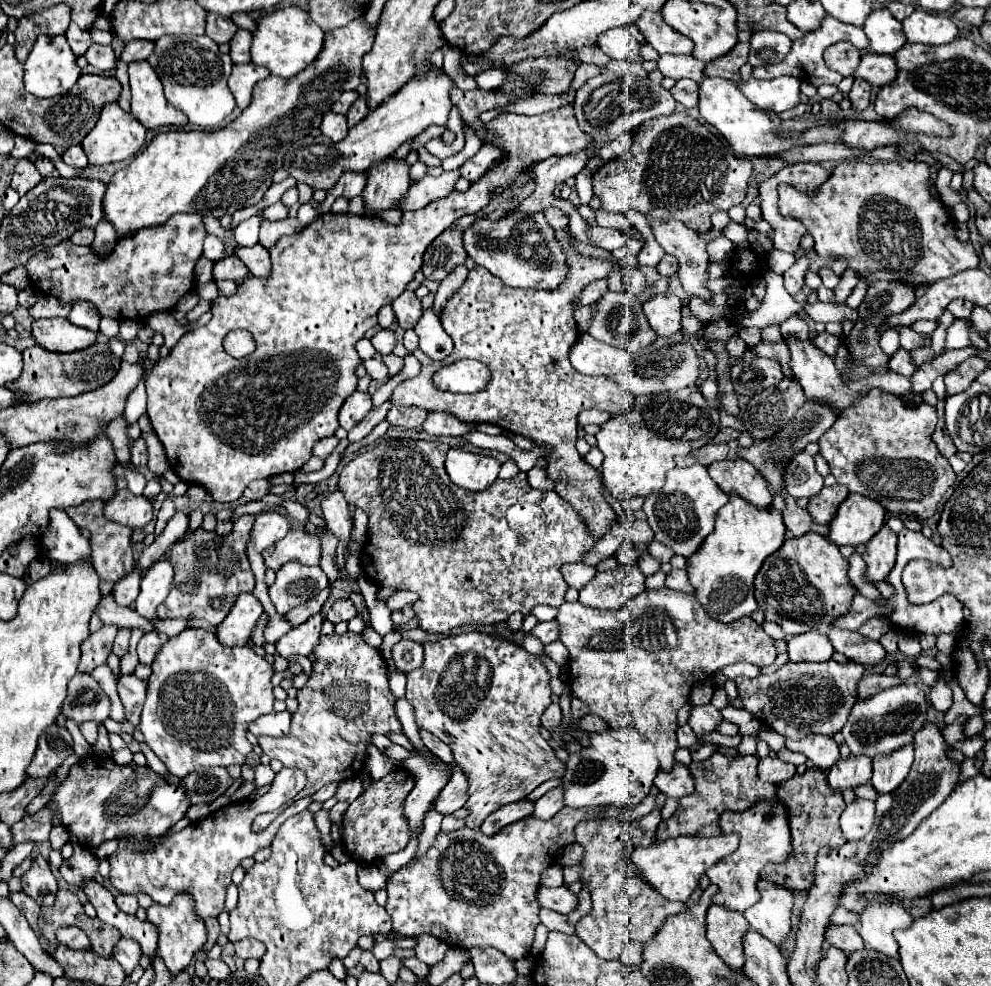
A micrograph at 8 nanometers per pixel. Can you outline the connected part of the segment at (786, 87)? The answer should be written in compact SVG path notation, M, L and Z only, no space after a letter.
M777 77L771 81L749 79L739 89L759 109L781 113L781 111L787 111L787 109L793 109L795 105L799 105L799 101L801 101L799 85L801 85L801 81L795 77Z

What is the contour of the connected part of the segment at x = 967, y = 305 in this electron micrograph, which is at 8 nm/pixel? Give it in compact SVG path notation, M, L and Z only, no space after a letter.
M953 299L947 309L953 313L953 317L959 317L959 319L969 319L971 317L971 311L975 309L975 303L973 301L965 301L965 299Z

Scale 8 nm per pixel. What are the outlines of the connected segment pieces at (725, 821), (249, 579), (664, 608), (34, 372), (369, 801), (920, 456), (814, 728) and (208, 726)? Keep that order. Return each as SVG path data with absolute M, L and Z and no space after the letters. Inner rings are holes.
M761 801L759 805L753 805L747 813L723 813L719 819L719 827L723 833L735 833L739 835L739 847L729 857L715 863L711 869L705 871L711 883L719 887L719 891L713 895L713 903L743 913L749 909L757 899L759 893L755 891L755 885L759 881L759 871L765 867L765 863L783 863L791 851L791 835L787 829L787 811L783 811L783 805L767 805Z
M243 515L237 519L229 535L217 535L215 531L205 531L203 527L199 527L187 539L177 541L169 555L169 563L175 571L175 577L167 599L157 607L159 617L163 619L197 617L217 627L227 617L237 595L253 591L255 587L255 579L245 555L245 541L251 531L251 525L253 517ZM193 537L197 539L197 545L193 545ZM195 551L199 551L201 555L195 555Z
M647 589L639 597L631 599L623 609L603 611L587 607L581 601L565 601L559 607L559 641L569 649L571 691L583 699L591 713L603 717L609 727L643 727L655 749L661 769L671 769L677 749L677 711L689 701L691 689L699 681L709 681L719 669L747 661L759 667L771 665L777 657L773 639L751 617L741 617L733 623L721 623L707 617L705 609L695 601L693 593L681 593L673 589Z
M95 343L77 353L55 353L47 351L39 345L27 347L23 351L23 371L21 375L7 385L11 391L21 393L25 401L39 401L39 399L57 399L57 397L75 397L87 391L93 391L119 371L121 359L111 353L107 343Z
M395 769L379 781L371 781L369 789L355 799L343 815L343 847L361 863L371 863L377 857L395 853L407 847L411 833L407 833L407 821L403 817L403 801L413 789L413 777L407 769Z
M871 389L865 397L855 399L817 443L831 467L831 475L851 493L879 501L895 515L927 519L935 513L945 491L955 483L949 461L943 459L931 439L935 425L935 407L927 403L913 407L895 395Z
M791 663L777 671L777 683L769 683L769 687L755 687L755 679L737 677L739 697L747 711L765 719L769 727L785 737L803 739L811 733L823 733L833 737L843 729L851 707L855 705L855 689L859 679L863 677L865 667L859 663Z
M185 629L179 635L169 637L169 641L157 651L147 681L147 699L139 723L145 743L177 777L187 777L201 767L243 765L245 757L253 751L253 745L247 741L249 723L273 711L275 697L271 693L271 675L273 667L251 647L227 649L219 645L211 631Z

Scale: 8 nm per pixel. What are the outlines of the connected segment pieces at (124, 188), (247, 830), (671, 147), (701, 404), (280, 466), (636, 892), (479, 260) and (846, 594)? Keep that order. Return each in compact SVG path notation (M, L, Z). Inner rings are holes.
M365 17L331 29L325 33L319 57L307 69L289 79L269 75L259 81L249 107L227 127L217 131L157 133L107 185L103 211L113 223L117 237L127 237L149 225L161 225L173 213L221 217L257 205L271 187L273 173L281 169L283 153L321 125L321 117L331 111L343 91L357 89L361 83L361 57L371 51L373 37L375 27L367 27Z
M281 769L275 775L275 781L271 783L269 791L257 799L247 799L247 801L237 801L229 803L217 811L213 811L209 817L187 825L183 831L169 835L163 841L157 841L153 851L147 853L133 853L129 849L121 849L117 855L111 855L111 885L119 889L121 893L147 893L155 903L169 905L171 899L181 893L181 891L191 891L195 899L195 909L199 911L199 917L217 917L225 909L225 893L227 887L231 885L231 873L233 869L245 859L253 857L259 849L271 845L279 825L291 817L307 809L311 803L309 797L299 799L291 803L267 829L265 833L253 833L251 831L251 821L259 813L273 811L293 799L305 785L307 777L301 769Z
M673 113L669 117L657 117L655 121L643 123L633 145L627 153L607 161L593 173L593 195L601 199L601 209L609 213L627 213L629 209L649 215L659 221L677 219L693 229L697 235L707 235L711 225L711 215L715 211L729 211L745 199L747 181L751 177L751 161L737 157L727 141L719 137L719 131L703 121L697 121L683 113Z
M687 387L675 393L657 393L657 395L639 395L635 405L621 415L611 417L607 423L601 425L597 433L597 447L605 455L601 465L601 479L603 487L615 499L629 499L633 495L647 497L665 485L665 475L669 469L675 467L675 455L687 455L703 445L707 445L715 433L719 431L719 411L705 401L699 387Z
M563 105L559 107L557 111L549 111L549 113L543 113L543 115L517 115L517 113L499 113L493 121L489 121L485 127L483 127L489 135L491 135L491 145L499 147L503 151L503 157L475 183L471 183L471 187L465 191L465 193L459 193L459 191L453 191L449 193L447 197L443 199L437 199L437 201L431 201L429 205L425 205L423 209L417 209L417 211L403 211L403 217L401 217L401 223L399 225L393 225L393 223L387 223L383 219L377 219L377 217L369 217L369 215L351 215L351 213L345 213L345 215L337 215L337 213L325 213L325 215L319 215L311 225L307 225L305 229L301 229L299 233L295 235L287 235L287 237L281 237L271 249L271 273L269 277L255 277L255 275L249 275L247 279L243 279L243 283L239 283L237 287L237 293L231 295L231 297L225 297L225 295L219 295L215 301L213 301L213 317L211 321L205 325L205 327L199 327L199 329L193 329L189 333L185 333L179 343L169 351L169 355L165 359L161 359L151 377L145 381L147 385L147 415L151 419L151 425L153 425L153 431L157 433L157 437L161 439L165 451L167 451L167 459L169 459L169 465L171 469L183 479L183 481L189 481L189 483L201 483L205 485L205 489L211 493L211 497L219 503L233 503L241 497L243 489L253 481L253 479L267 479L267 477L273 477L273 475L279 475L279 473L285 473L285 471L299 471L309 459L311 459L311 449L313 445L323 439L323 437L331 437L335 433L335 429L339 427L337 423L337 411L339 407L343 405L343 401L357 389L357 375L355 375L355 367L359 363L359 355L355 351L355 343L365 335L367 329L375 327L377 325L377 313L383 305L389 305L395 297L399 297L403 291L405 291L405 285L415 277L415 273L421 269L421 261L423 261L423 253L425 249L429 247L429 243L441 235L447 227L451 227L457 219L461 219L463 215L473 215L473 213L479 213L483 211L483 207L493 199L493 193L497 189L507 189L515 183L515 179L519 179L521 173L529 171L531 165L535 163L541 163L549 157L567 157L567 155L575 155L575 153L581 153L585 149L589 149L593 145L593 139L579 129L577 121L575 121L575 113L573 113L573 105ZM233 329L247 329L253 339L255 339L255 345L257 349L247 355L247 357L241 357L241 359L235 359L231 355L225 353L223 349L223 337L233 331Z
M653 809L649 815L637 821L623 819L589 819L581 821L575 827L577 843L585 847L583 871L581 879L589 883L589 893L593 907L581 917L575 925L577 935L601 957L601 959L619 959L623 951L623 939L647 941L655 935L655 929L663 923L665 917L685 911L683 903L663 901L655 889L651 889L645 881L635 877L635 869L631 869L631 861L627 861L627 849L635 845L651 845L655 841L655 831L661 821L661 809Z
M517 209L501 221L479 219L463 233L463 243L475 265L485 267L509 287L557 289L569 273L567 257L555 239L555 231L547 225L543 213L519 217Z
M807 533L803 537L787 539L779 551L767 557L767 561L763 563L763 569L759 569L755 577L755 597L759 601L759 609L765 611L767 621L781 625L787 637L793 637L797 633L807 633L807 631L819 631L821 625L831 627L837 617L847 613L857 593L847 571L849 571L849 561L839 553L839 547L827 537Z

